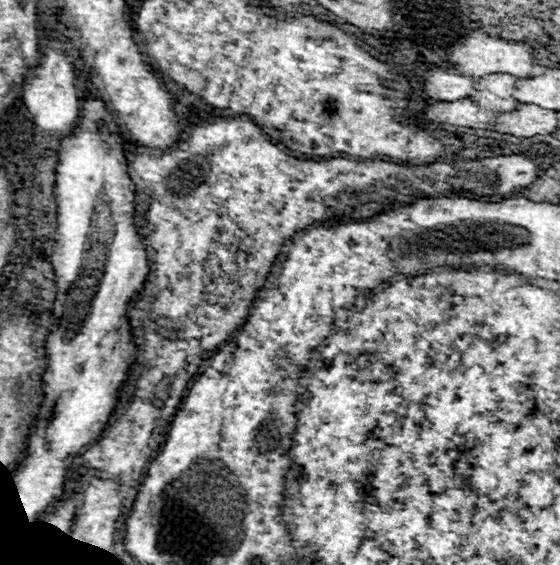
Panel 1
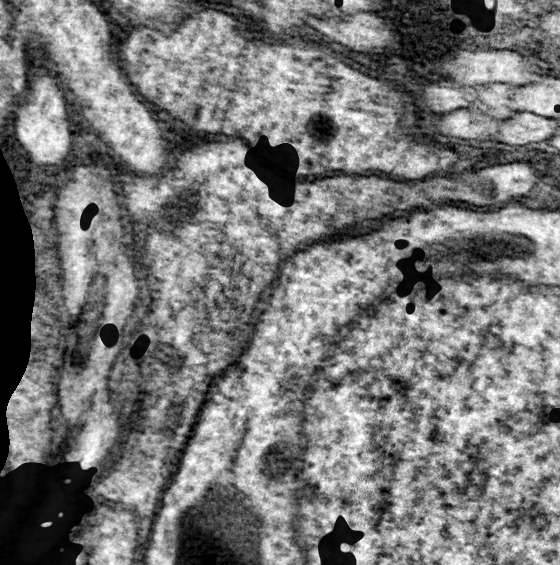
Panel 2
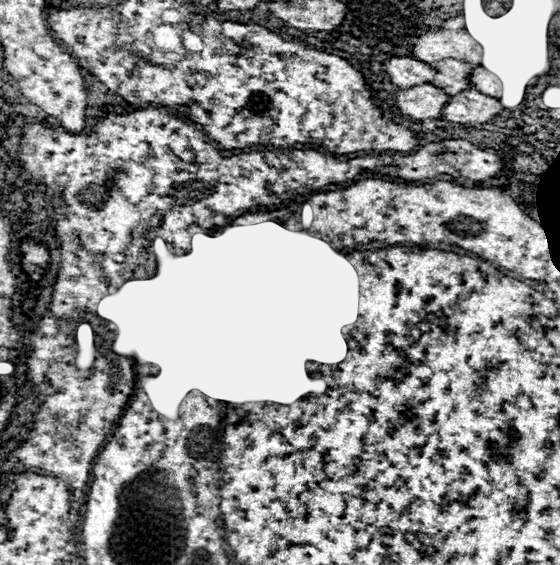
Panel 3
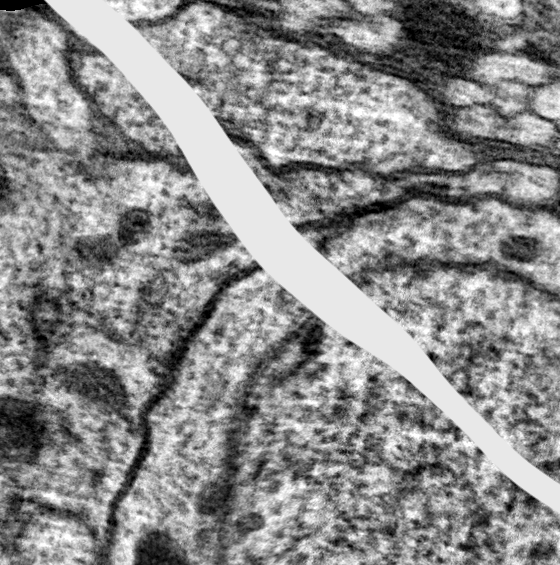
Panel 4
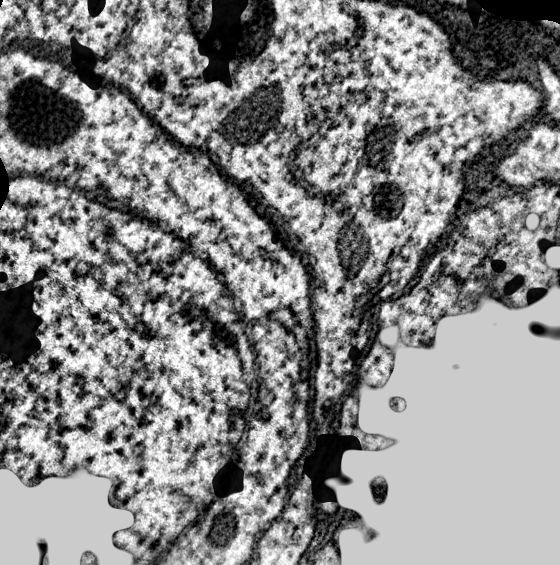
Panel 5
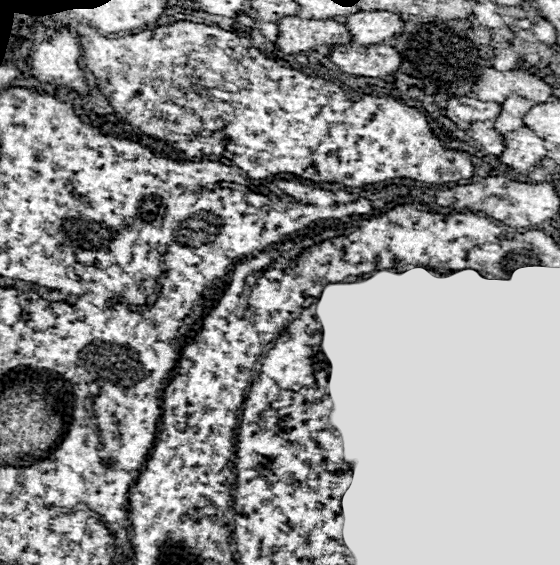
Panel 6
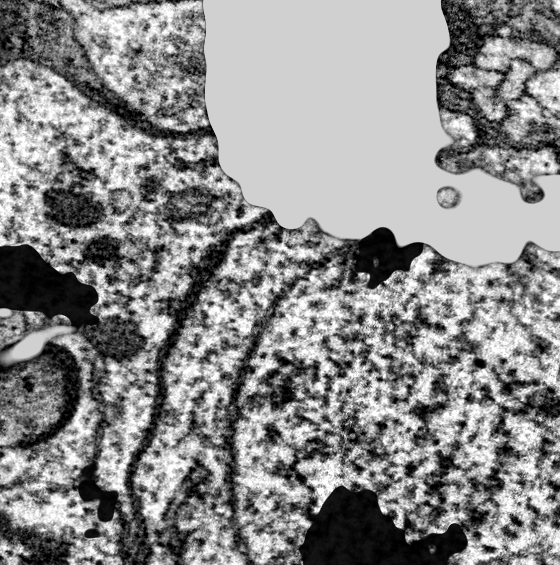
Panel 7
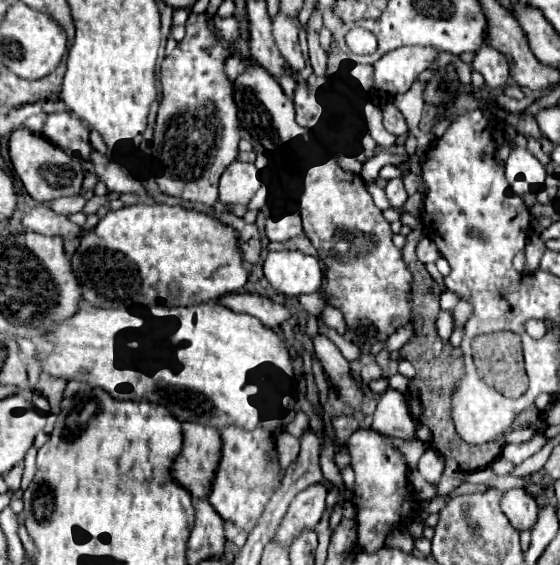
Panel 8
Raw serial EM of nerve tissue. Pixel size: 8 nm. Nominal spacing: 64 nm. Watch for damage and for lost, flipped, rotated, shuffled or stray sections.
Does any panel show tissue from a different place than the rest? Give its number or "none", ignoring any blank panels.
8

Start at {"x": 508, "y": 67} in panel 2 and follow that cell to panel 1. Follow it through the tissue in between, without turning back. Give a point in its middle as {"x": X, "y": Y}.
{"x": 478, "y": 54}

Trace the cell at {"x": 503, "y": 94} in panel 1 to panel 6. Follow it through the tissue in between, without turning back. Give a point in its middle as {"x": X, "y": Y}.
{"x": 513, "y": 110}

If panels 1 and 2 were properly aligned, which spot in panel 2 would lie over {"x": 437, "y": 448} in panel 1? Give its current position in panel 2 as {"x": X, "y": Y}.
{"x": 449, "y": 461}

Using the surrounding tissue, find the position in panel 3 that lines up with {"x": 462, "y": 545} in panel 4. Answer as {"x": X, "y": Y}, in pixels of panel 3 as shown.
{"x": 435, "y": 505}

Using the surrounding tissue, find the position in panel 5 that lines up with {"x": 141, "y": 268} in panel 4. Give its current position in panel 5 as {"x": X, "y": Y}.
{"x": 348, "y": 198}

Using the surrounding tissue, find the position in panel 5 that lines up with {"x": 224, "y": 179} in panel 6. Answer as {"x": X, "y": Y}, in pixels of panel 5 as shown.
{"x": 392, "y": 278}

